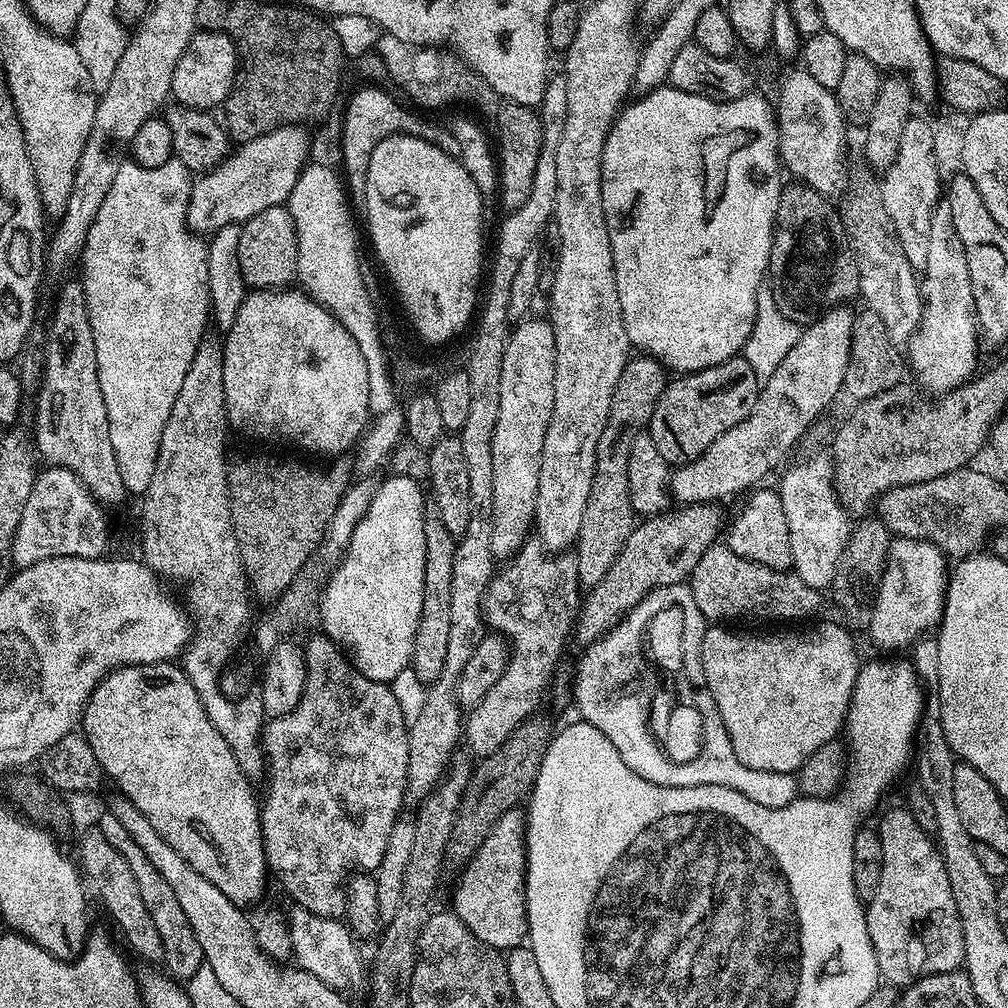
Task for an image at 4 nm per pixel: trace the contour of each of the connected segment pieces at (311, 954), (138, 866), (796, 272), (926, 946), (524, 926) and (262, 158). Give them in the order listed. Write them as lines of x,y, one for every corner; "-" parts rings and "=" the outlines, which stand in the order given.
292,906
289,909
289,912
286,912
286,919
290,930
292,955
298,968
302,971
308,971
315,978
321,979
326,986
336,989
341,994
352,994
348,992
358,991
363,984
365,987
366,976
364,980
364,960
360,957
360,948
358,946
360,944
345,921
343,919
322,918
318,914
310,914
310,910
299,906
=
116,826
111,828
106,832
108,841
115,846
118,854
122,854
122,858
126,858
126,862
130,862
130,870
134,870
134,878
138,878
138,890
142,893
142,902
146,902
146,911
149,912
150,918
154,918
154,926
158,930
158,935
162,937
162,950
164,951
162,967
165,968
163,971
177,982
189,981
192,975
205,965
205,960
202,947
194,936
185,911
178,903
177,895
170,890
169,883
151,865
146,854
138,848
130,834
121,831
=
792,182
781,191
778,210
776,211
776,229
772,235
772,249
770,250
770,262
768,263
768,276
770,277
770,287
774,294
774,302
778,302
778,310
790,318
790,322
798,322
802,326
812,324
818,317
830,311
831,308
838,308
847,305
848,300
857,299
860,296
860,266
854,255
854,249
849,241
847,234
844,232
844,221
841,220
839,211
834,207
827,195
823,192
815,192
813,188
808,188
805,184
=
904,806
890,809
878,823
878,831
882,838
882,878
878,890
874,890
874,898
867,901
866,915
881,977
889,985
907,986
930,974
957,971
964,963
964,939
958,906
954,906
954,890
950,890
950,878
940,857
940,849
933,837
914,822
=
519,811
504,812
494,822
490,834
463,865
460,881
452,892
451,911
486,946
507,950
525,943
528,935
528,915
524,901
524,869
504,868
512,856
512,843
522,836
522,816
=
288,124
285,128
274,130
270,134
262,134
253,140
243,141
240,148
233,151
217,168
205,172
192,185
192,193
188,199
188,226
197,234
215,234
223,227
243,226
254,214
262,214
270,206
281,206
294,190
294,182
298,182
300,171
309,163
308,147
312,140
308,137
307,127
299,124

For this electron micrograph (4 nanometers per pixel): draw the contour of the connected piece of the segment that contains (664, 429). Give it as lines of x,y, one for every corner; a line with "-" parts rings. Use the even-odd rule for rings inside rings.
743,355
731,356
718,366
680,374
672,379
665,383
664,393
658,398
652,420
647,426
654,446
658,446
669,466
688,464
701,456
714,438
722,438
730,426
738,426
738,422
754,410
762,383

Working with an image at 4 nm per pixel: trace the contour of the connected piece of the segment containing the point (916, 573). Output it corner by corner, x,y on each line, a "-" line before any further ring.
893,539
892,545
888,547
884,570
878,577
874,595
870,600
872,617
866,632
867,635
872,635
872,640
878,647
906,647
905,649
907,649
909,646
915,645
916,641
925,634
931,633
939,625
940,619
944,617
944,599
948,593
948,577
950,575
950,564
947,564
944,559
946,559
946,553
943,549
930,543
928,540

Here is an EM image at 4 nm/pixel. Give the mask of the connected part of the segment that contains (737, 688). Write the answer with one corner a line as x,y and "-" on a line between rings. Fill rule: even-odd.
840,622
820,624
805,632
768,632
765,636
731,632
728,628
731,627
705,627
699,642
704,682
714,698
714,706
718,706
726,734
730,734
730,746
734,746
734,754
738,754
742,766
795,774
818,746
837,739
845,727
854,682
862,663
861,657
856,657
853,633

